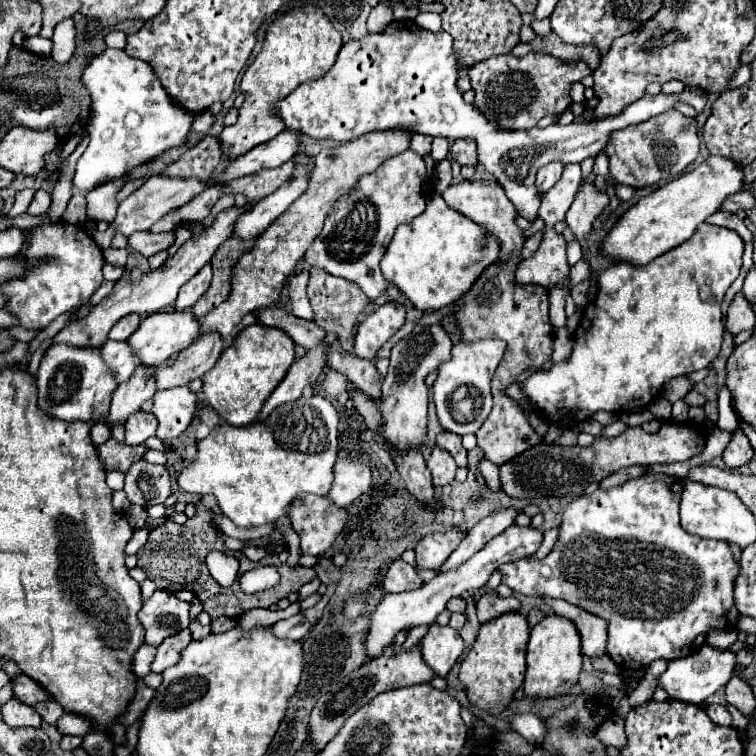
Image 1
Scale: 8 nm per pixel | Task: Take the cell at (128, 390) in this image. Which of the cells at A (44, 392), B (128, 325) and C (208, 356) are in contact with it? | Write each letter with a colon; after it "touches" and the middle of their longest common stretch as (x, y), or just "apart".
A: touches (110, 401)
B: apart
C: touches (154, 378)

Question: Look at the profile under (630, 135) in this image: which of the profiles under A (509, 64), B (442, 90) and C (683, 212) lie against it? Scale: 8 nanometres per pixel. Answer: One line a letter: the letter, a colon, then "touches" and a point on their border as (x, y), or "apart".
A: apart
B: touches (635, 124)
C: touches (670, 180)

